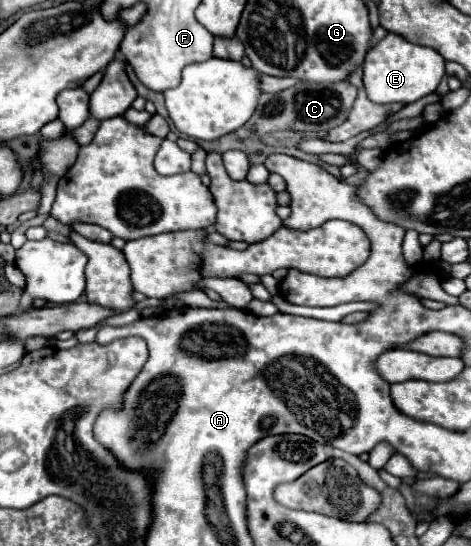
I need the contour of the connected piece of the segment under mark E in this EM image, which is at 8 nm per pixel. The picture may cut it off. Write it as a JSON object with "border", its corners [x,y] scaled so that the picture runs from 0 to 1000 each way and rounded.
{"border":[[[824,59],[798,84],[790,84],[777,99],[773,114],[773,161],[786,183],[803,190],[858,187],[870,190],[904,172],[917,172],[934,147],[943,143],[947,110],[930,103],[921,88],[892,84],[866,77],[858,66]]]}

